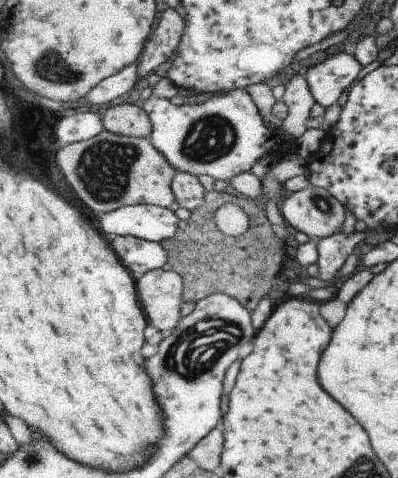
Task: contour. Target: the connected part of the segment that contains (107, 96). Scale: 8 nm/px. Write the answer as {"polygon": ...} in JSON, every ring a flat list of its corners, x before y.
{"polygon":[[138,63,128,66,120,73,101,81,91,92,86,96,87,102,90,104,112,105,120,102,123,96,129,91,135,90,138,85]]}

